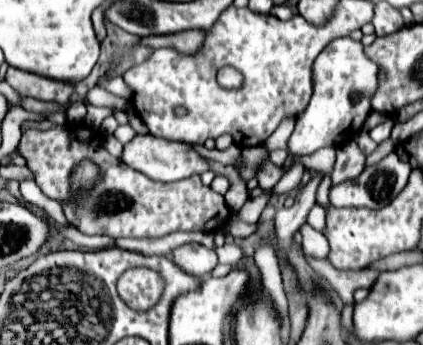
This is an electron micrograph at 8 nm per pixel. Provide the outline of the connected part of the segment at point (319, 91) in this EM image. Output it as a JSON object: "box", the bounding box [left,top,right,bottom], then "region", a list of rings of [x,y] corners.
{"box":[288,37,380,155],"region":[[[350,37],[334,39],[322,49],[314,61],[314,95],[306,111],[296,119],[294,133],[290,135],[288,147],[296,155],[312,155],[320,147],[334,147],[340,141],[360,131],[368,113],[372,111],[372,97],[378,91],[380,67],[366,57],[360,41]]]}

